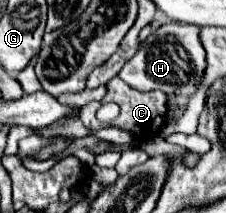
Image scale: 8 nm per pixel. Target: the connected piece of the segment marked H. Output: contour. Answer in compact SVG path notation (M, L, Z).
M167 23L153 31L139 47L135 57L125 63L119 71L119 77L137 91L153 91L161 89L173 95L185 95L187 99L193 97L203 81L205 73L205 49L199 41L199 29L189 23Z

